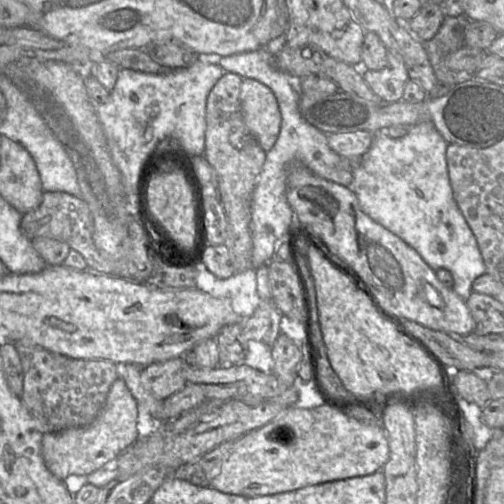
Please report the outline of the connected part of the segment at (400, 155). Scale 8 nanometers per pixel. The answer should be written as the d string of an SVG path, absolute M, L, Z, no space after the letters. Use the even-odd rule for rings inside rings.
M430 121L410 127L402 138L393 139L385 131L373 133L370 148L352 170L352 191L372 220L414 248L434 271L448 270L454 279L453 291L466 301L473 281L486 273L486 267L453 197L446 162L448 145Z

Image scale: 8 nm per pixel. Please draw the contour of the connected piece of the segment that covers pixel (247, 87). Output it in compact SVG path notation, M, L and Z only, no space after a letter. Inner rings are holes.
M243 78L240 103L246 126L263 150L271 150L278 139L282 122L274 93L255 79Z

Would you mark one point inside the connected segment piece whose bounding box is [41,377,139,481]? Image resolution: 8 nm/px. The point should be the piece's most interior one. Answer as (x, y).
(79, 451)

